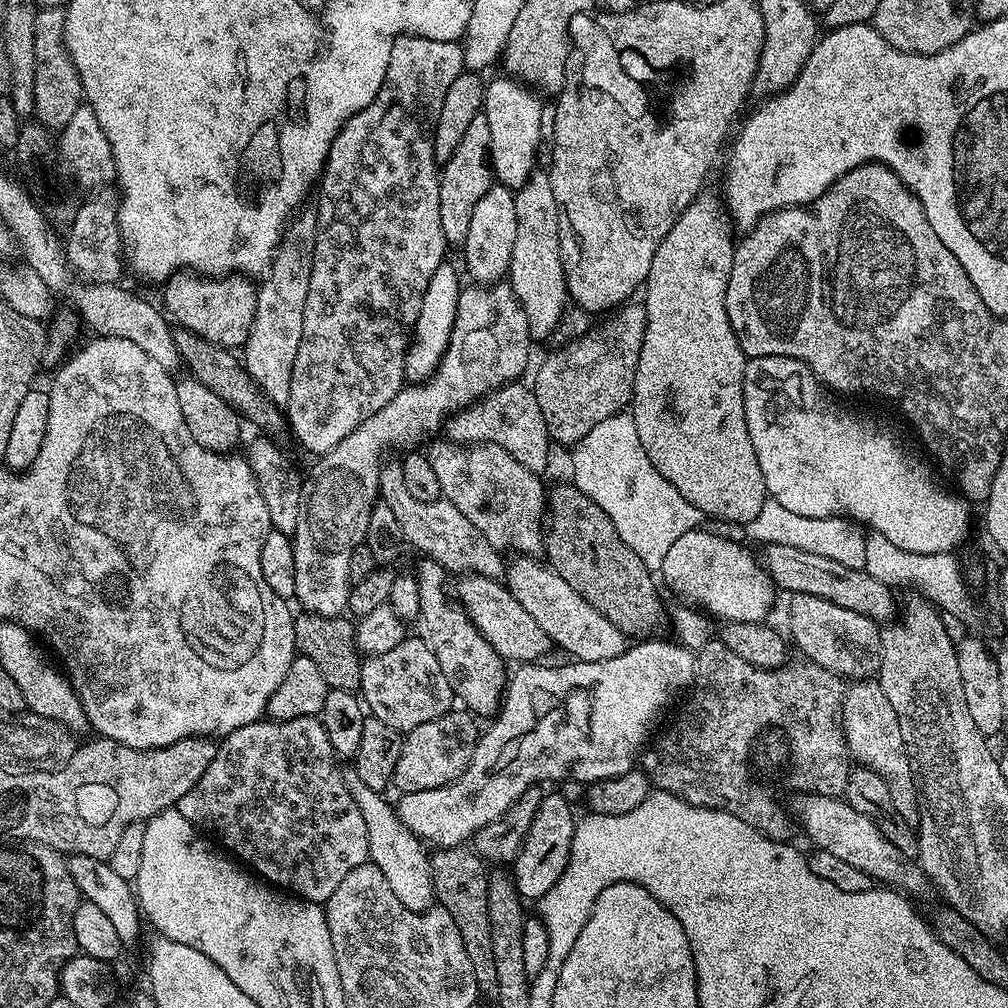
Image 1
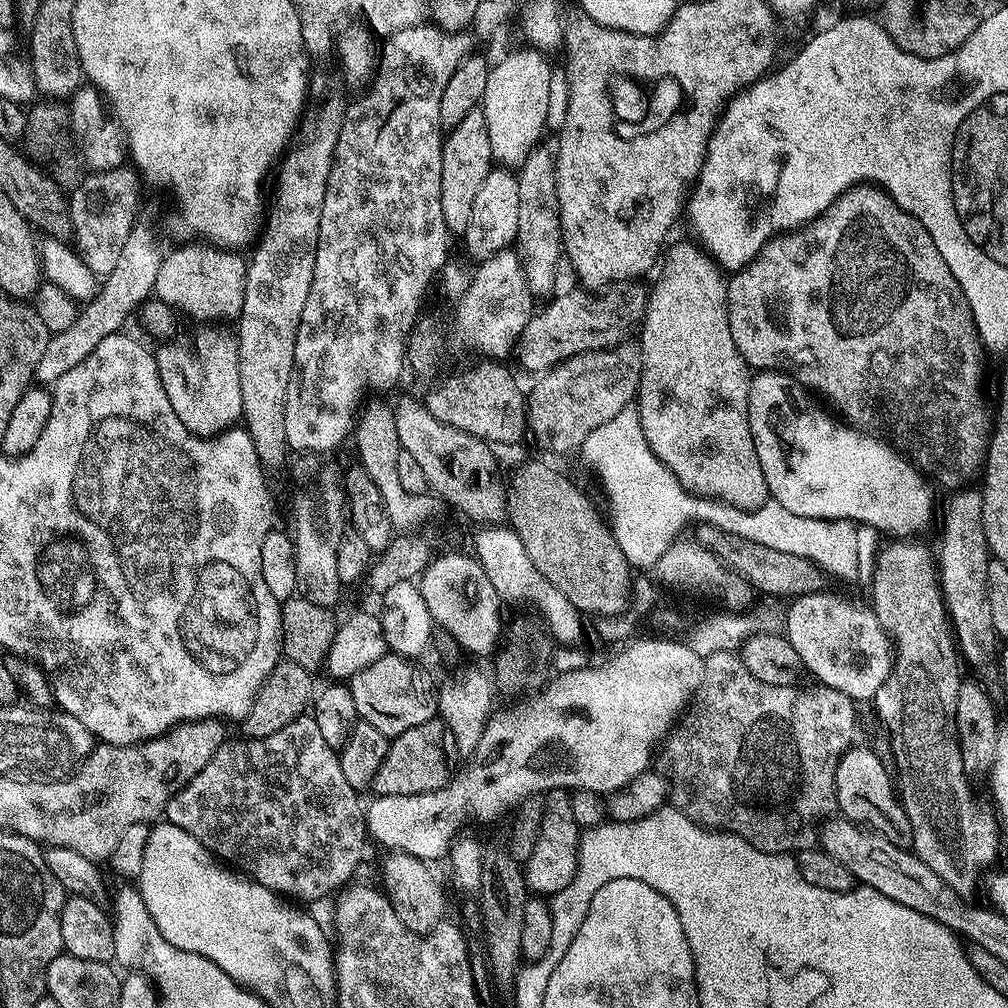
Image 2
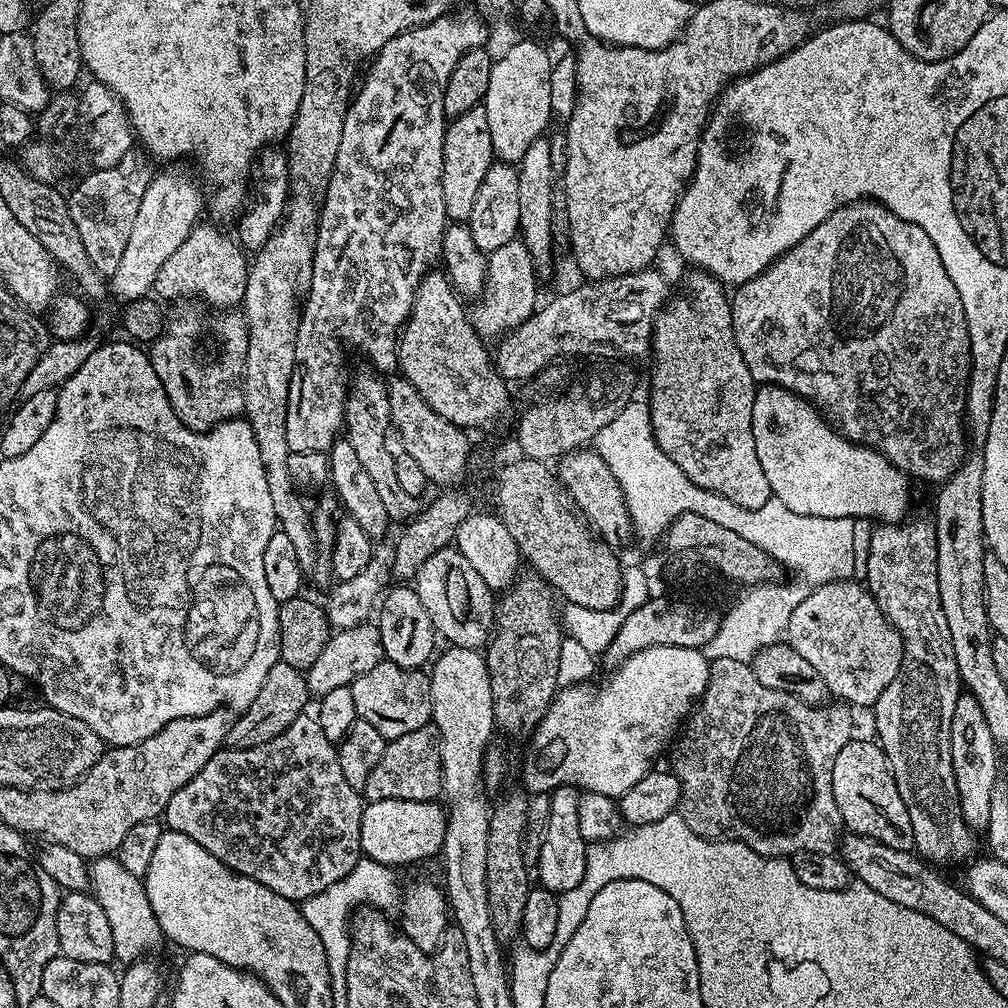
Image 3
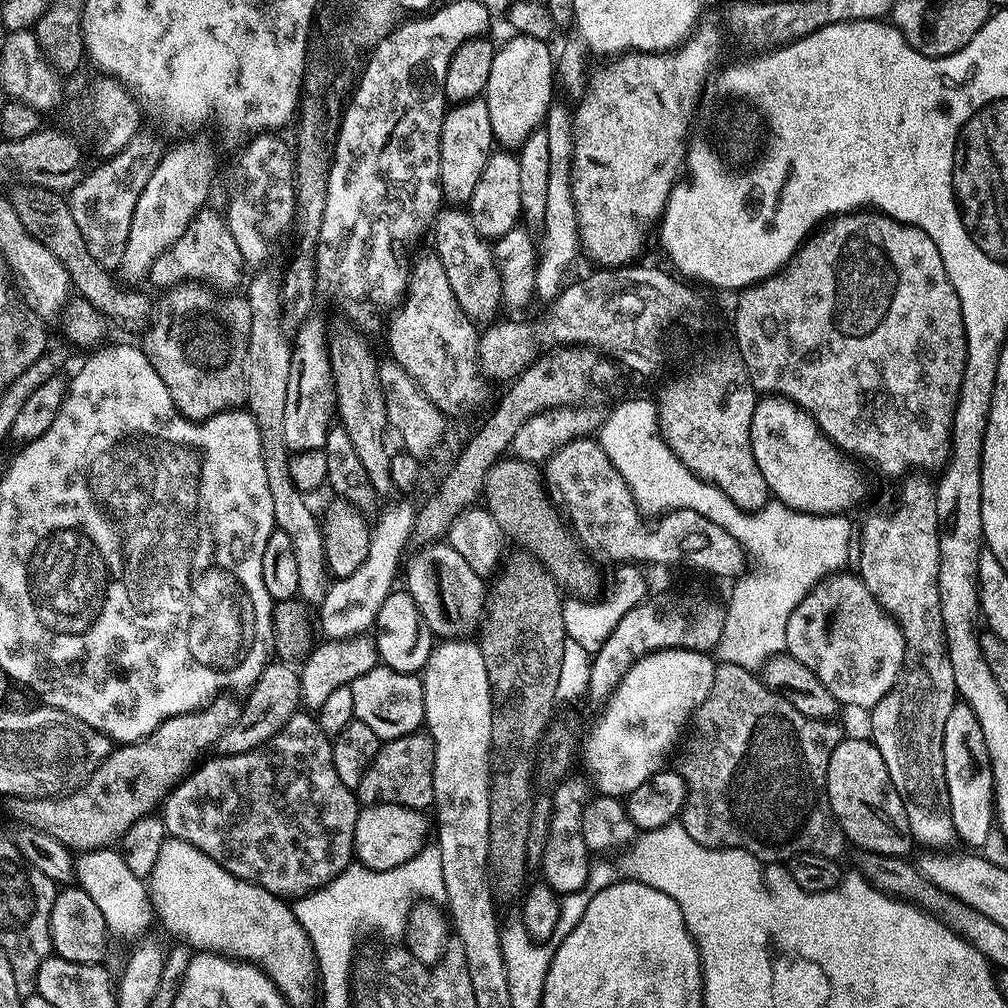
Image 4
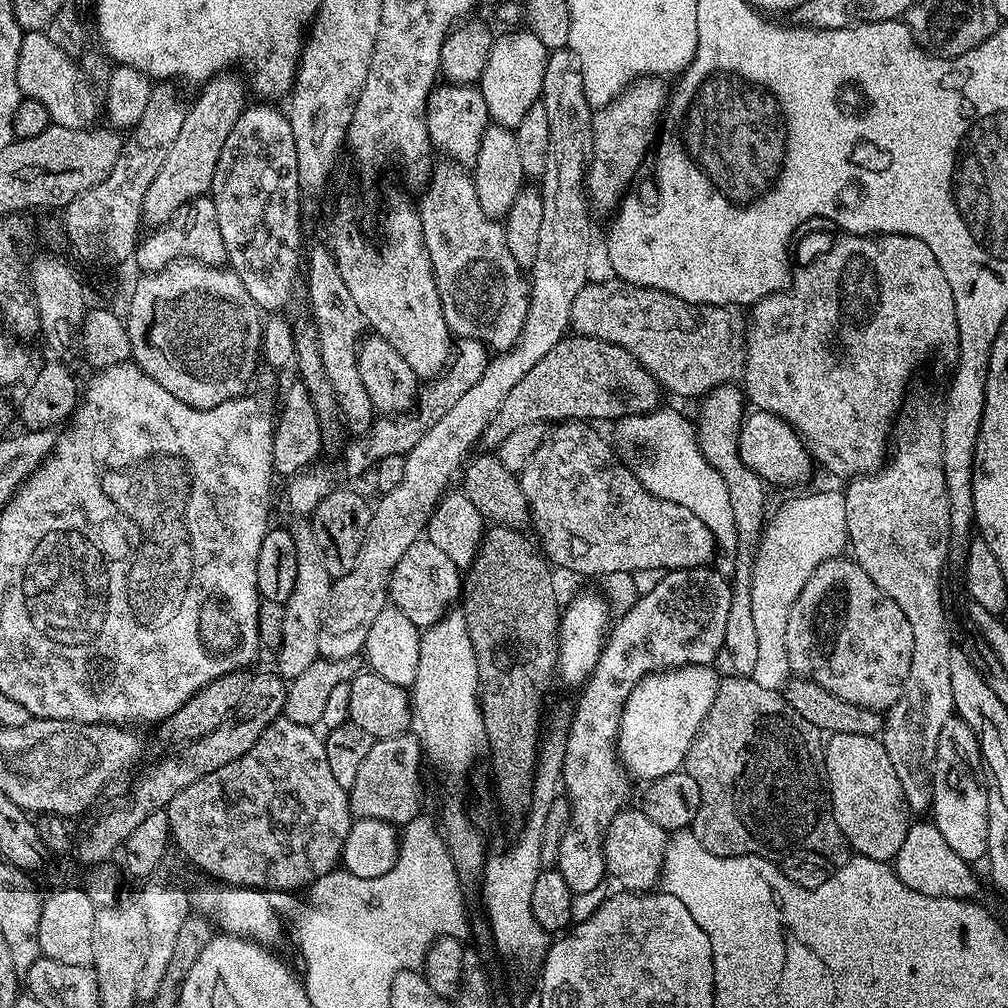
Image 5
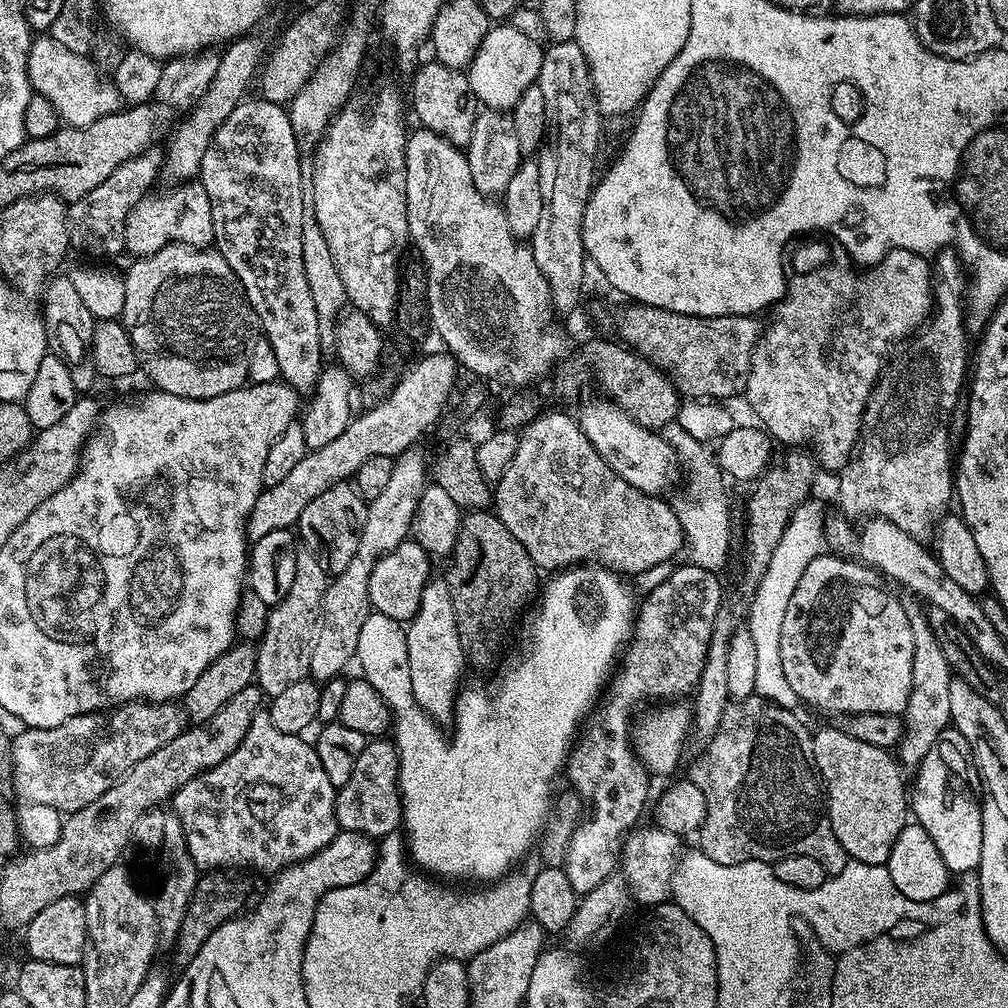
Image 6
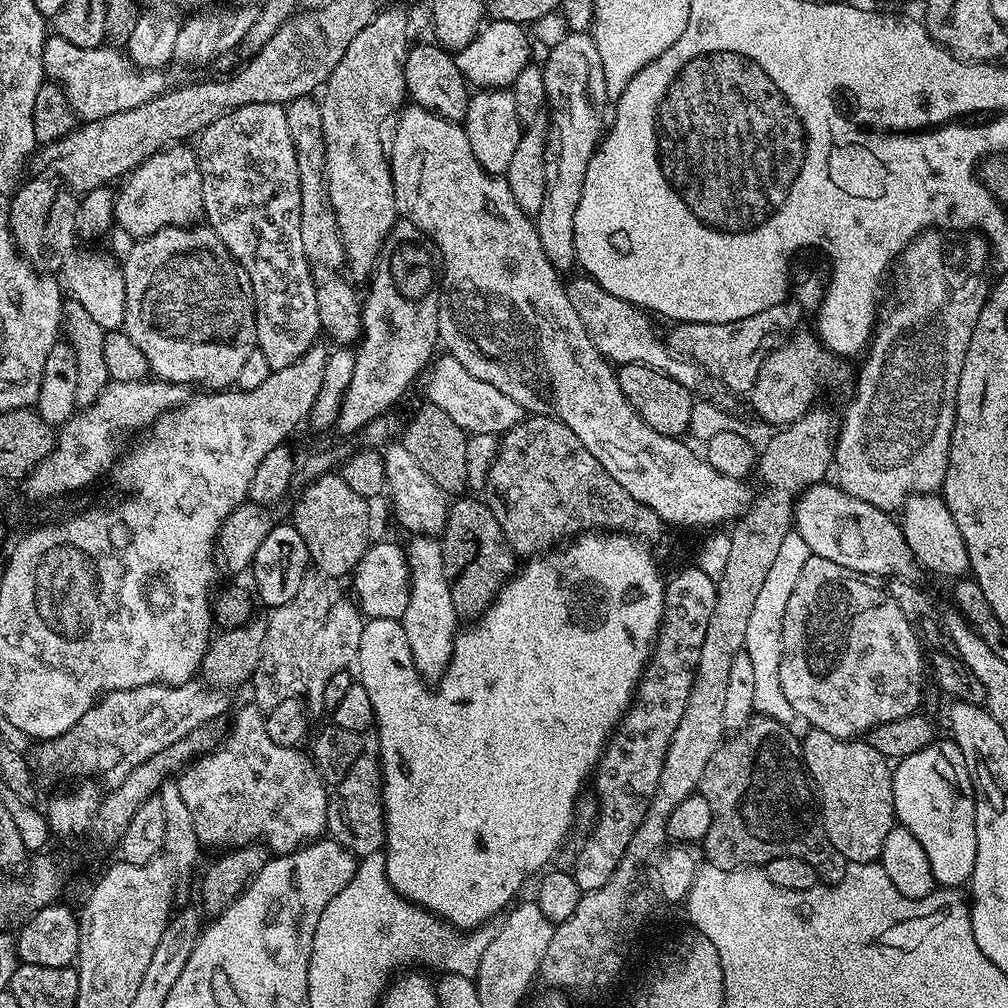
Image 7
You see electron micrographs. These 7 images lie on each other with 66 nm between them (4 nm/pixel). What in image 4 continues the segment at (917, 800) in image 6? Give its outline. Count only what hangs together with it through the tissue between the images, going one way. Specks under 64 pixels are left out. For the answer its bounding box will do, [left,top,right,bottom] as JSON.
[944,702,994,850]

